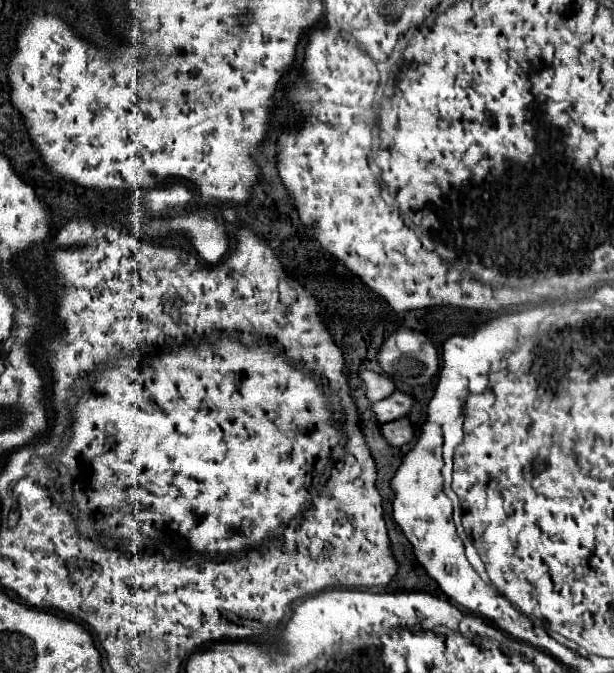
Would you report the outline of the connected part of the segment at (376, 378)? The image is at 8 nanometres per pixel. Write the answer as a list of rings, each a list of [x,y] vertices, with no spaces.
[[[359,371],[357,375],[363,381],[365,395],[367,395],[367,399],[371,403],[381,401],[383,397],[389,397],[391,391],[395,391],[393,381],[389,377],[383,377],[381,373],[375,373],[375,371]]]

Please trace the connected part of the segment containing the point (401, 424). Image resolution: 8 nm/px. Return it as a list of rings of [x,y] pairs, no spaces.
[[[407,417],[397,419],[397,421],[389,421],[381,425],[381,435],[385,437],[385,441],[393,447],[401,447],[405,443],[409,443],[413,439],[413,427],[409,423]]]

